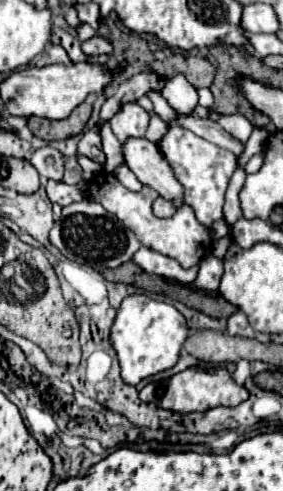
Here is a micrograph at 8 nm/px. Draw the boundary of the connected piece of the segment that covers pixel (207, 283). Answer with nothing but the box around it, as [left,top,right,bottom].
[193,255,223,291]

